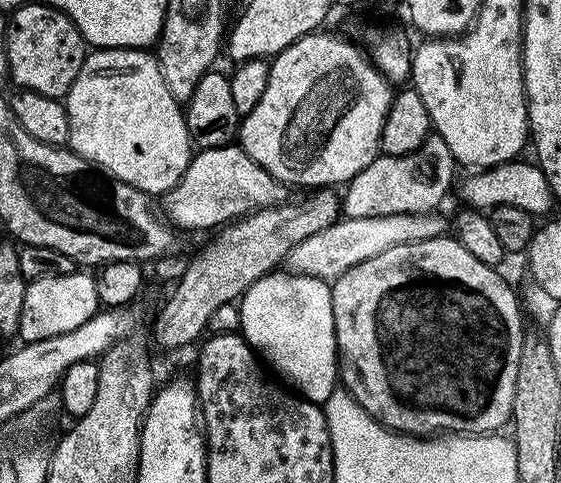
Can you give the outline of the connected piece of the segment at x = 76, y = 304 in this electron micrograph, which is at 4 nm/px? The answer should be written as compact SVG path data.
M91 273L83 274L87 275L50 275L28 282L17 332L18 338L21 337L24 344L69 333L95 316L95 312L101 307L97 297L96 276Z

